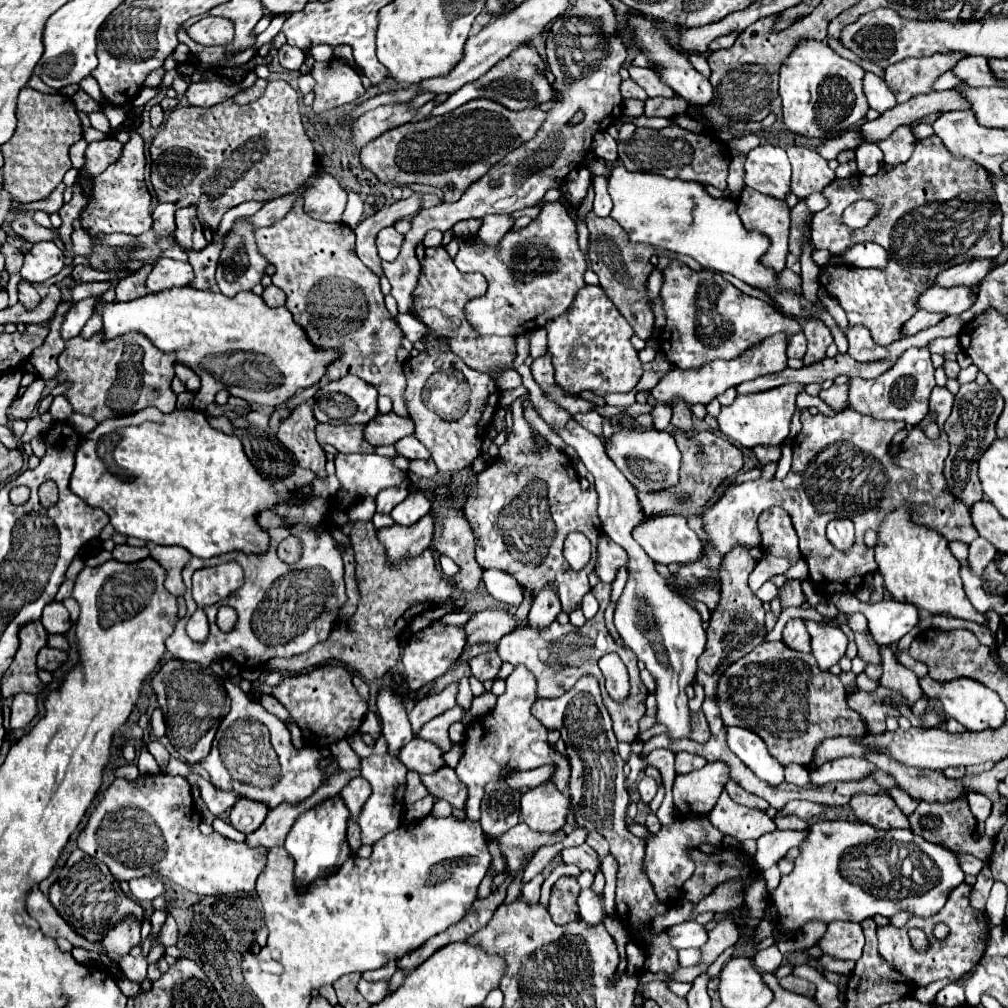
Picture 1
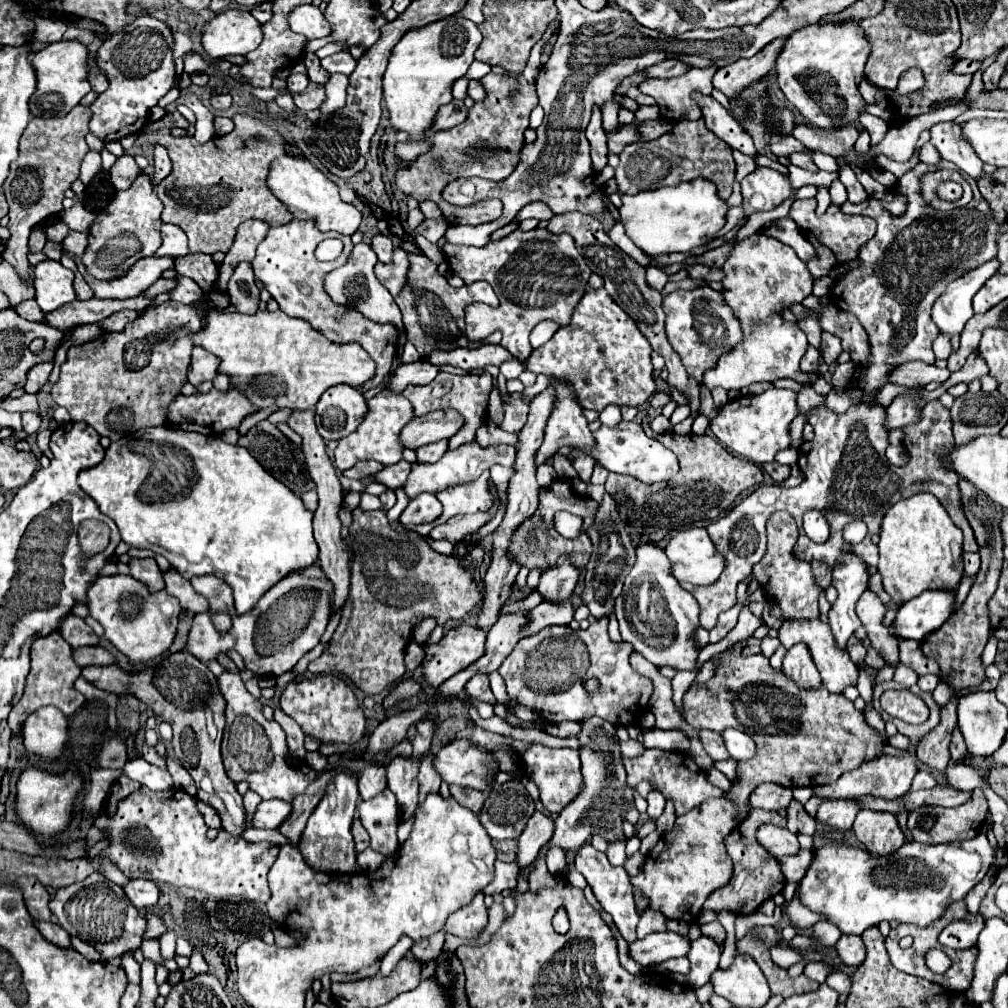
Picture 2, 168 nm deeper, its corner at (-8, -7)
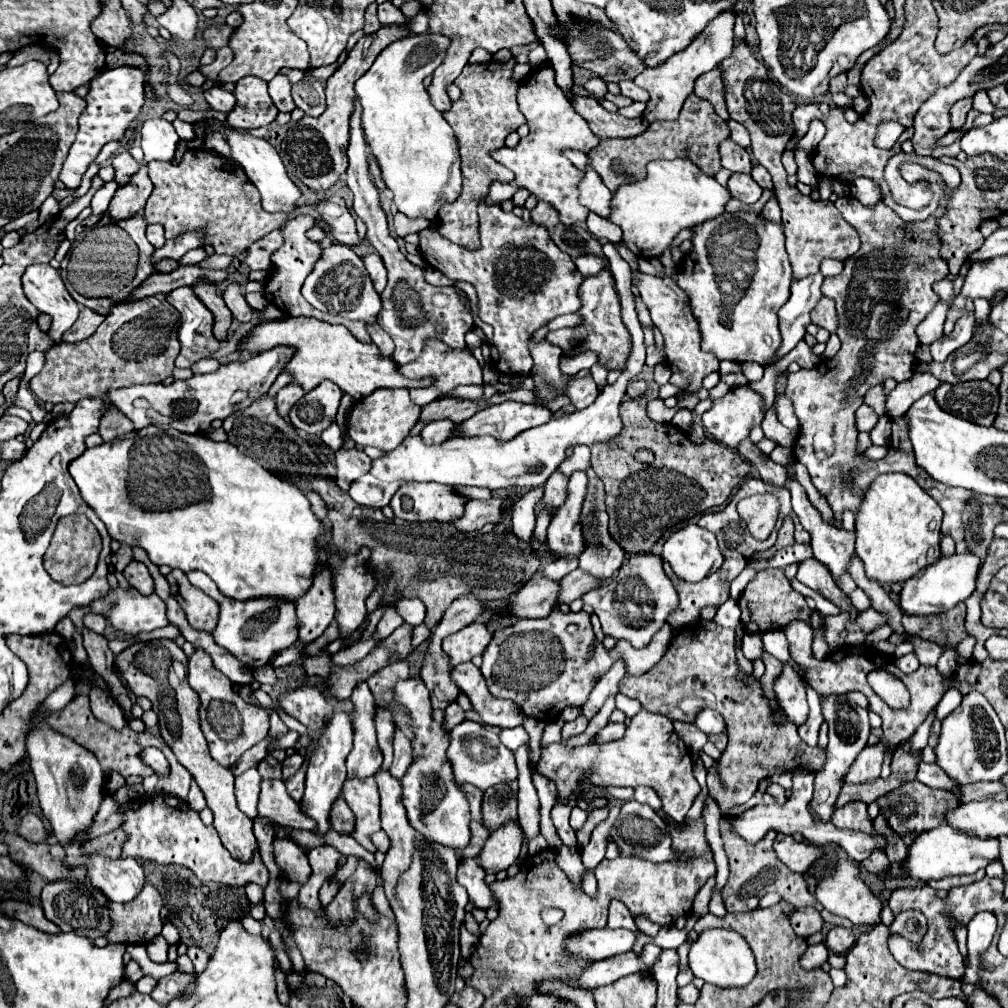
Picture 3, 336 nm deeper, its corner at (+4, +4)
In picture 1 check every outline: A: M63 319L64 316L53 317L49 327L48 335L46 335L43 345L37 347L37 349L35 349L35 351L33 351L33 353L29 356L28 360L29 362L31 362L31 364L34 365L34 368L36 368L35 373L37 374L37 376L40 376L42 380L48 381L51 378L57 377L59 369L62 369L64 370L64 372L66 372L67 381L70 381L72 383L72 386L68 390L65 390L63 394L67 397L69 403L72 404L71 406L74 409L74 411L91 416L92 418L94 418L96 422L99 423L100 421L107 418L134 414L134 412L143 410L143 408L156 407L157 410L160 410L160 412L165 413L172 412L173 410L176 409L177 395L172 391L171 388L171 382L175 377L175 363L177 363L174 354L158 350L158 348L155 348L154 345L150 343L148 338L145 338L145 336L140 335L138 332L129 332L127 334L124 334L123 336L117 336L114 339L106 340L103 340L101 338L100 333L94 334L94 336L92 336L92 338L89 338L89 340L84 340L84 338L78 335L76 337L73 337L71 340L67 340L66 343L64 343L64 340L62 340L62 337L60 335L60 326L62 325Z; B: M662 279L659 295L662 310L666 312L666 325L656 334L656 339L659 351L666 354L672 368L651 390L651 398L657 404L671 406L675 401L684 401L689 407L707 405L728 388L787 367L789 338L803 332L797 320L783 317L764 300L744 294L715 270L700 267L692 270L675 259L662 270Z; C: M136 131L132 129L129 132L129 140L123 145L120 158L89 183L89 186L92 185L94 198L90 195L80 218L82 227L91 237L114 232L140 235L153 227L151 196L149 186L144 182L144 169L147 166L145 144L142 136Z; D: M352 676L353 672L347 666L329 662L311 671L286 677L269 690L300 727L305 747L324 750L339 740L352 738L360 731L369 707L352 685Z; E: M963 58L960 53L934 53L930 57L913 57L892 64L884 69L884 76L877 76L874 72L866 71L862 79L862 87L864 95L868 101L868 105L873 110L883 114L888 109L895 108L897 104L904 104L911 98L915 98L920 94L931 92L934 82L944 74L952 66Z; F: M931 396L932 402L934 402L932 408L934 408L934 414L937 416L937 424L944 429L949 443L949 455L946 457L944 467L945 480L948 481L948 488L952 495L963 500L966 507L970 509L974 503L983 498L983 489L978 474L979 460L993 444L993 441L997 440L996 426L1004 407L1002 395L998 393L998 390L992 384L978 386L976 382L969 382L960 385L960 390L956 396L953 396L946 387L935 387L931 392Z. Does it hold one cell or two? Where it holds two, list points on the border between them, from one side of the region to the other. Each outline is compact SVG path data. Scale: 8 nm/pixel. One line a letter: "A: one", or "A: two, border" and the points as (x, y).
A: two, border (65, 343), (64, 348), (56, 358), (59, 368)
B: two, border (788, 338), (779, 332), (762, 339), (732, 359), (713, 359), (696, 369), (672, 367)
C: one
D: one
E: two, border (883, 76), (885, 84), (892, 92), (897, 103)
F: two, border (954, 396), (951, 411), (942, 426)

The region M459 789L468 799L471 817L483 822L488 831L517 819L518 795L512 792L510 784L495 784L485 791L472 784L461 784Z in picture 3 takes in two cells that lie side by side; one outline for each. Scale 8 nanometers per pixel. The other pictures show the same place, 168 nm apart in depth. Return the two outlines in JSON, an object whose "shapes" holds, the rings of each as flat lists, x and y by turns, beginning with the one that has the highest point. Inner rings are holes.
{"shapes":[[[508,783,495,784,483,791,481,820,488,831,500,828,509,820,517,819,518,795]],[[461,784,459,785,459,789,463,792,464,797,468,799,471,817,477,822,483,822,481,820,481,801,483,798,483,790,472,786,472,784]]]}

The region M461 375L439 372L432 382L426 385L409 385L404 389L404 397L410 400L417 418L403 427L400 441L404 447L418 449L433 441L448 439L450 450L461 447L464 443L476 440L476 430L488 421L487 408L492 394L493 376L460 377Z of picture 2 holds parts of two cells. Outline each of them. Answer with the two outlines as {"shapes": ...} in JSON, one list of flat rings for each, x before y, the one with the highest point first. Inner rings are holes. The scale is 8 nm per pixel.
{"shapes":[[[439,372,432,382,426,385,409,385,404,389,404,397,410,400,417,416,431,413,442,409,453,409,459,411,464,416,464,426,460,428,458,434,450,437,448,441,450,450,461,447,464,443,472,443,476,440,476,430,488,421,487,408,489,396,492,394,493,376,488,377,460,377,461,375,446,374]],[[442,409,417,416,403,427,400,441,404,447,418,449,433,441,450,440,464,426,464,416,453,409]]]}

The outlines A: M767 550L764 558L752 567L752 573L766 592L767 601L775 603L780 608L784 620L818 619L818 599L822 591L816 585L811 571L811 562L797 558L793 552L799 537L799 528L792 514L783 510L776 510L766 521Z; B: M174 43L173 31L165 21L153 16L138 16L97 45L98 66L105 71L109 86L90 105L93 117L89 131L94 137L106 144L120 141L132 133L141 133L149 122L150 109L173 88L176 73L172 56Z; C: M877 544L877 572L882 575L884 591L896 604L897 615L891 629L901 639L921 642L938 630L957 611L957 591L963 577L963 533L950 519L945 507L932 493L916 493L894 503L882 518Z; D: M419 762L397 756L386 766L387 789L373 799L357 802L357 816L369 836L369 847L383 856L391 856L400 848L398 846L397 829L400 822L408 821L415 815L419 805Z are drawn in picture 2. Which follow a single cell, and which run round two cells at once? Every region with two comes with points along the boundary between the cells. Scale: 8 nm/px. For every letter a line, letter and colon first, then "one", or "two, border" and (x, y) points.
A: one
B: one
C: two, border (955, 590), (927, 589), (896, 607)
D: two, border (387, 789), (395, 797), (401, 821)

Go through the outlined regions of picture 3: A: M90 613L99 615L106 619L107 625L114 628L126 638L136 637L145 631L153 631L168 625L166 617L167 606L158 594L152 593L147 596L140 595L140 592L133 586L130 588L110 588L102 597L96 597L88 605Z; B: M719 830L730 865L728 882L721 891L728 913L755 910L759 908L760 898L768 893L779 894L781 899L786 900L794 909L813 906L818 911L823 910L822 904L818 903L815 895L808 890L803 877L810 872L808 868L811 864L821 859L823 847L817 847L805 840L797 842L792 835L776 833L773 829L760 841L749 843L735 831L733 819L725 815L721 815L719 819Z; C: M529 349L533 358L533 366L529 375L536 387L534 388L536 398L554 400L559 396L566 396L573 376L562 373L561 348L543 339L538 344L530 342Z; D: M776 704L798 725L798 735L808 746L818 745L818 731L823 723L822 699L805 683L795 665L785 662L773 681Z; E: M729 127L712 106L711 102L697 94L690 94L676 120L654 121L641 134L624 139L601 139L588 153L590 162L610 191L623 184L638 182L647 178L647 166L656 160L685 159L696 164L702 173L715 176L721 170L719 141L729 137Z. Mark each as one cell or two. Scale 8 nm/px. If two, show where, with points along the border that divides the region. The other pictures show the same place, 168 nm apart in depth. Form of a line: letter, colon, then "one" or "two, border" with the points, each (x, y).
A: one
B: two, border (777, 833), (772, 841), (772, 849), (775, 855), (790, 869), (803, 874)
C: one
D: two, border (807, 685), (805, 692), (808, 713), (807, 717), (798, 725)
E: one

